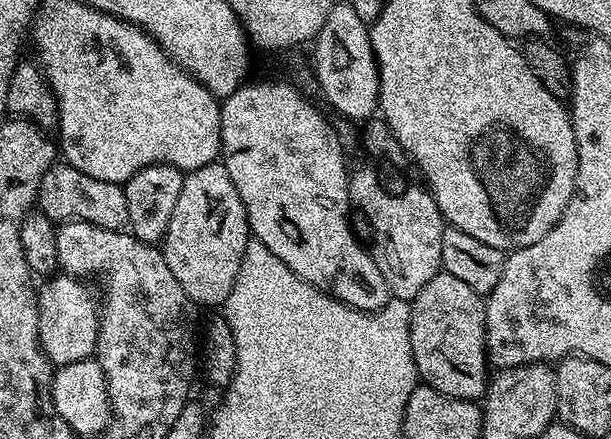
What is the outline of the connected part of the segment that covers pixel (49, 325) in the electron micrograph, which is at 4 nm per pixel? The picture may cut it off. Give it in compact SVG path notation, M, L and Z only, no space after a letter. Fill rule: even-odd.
M58 275L38 289L38 338L51 366L89 361L98 347L100 305L85 280Z

